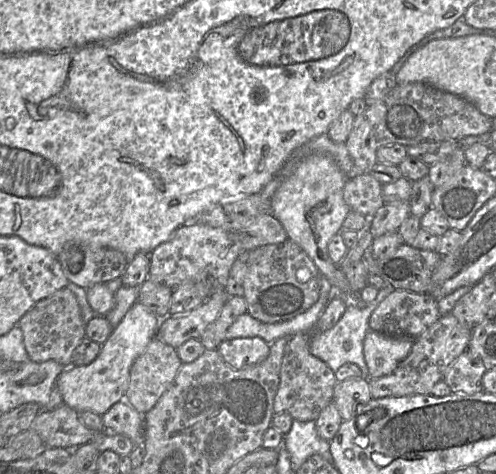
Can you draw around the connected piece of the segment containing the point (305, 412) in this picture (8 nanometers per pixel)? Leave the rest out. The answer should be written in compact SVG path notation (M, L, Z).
M298 333L289 339L285 347L280 383L274 398L274 414L287 411L293 419L316 421L322 410L333 401L334 388L337 384L335 373L321 359L310 352L310 334Z

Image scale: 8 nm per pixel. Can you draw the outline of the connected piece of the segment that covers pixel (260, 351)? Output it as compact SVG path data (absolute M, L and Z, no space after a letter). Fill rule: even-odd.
M261 337L233 338L223 340L217 350L230 367L239 370L265 360L270 344Z

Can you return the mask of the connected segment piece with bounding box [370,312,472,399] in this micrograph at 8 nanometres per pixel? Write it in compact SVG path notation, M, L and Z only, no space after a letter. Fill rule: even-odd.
M450 312L440 316L428 329L414 339L409 354L391 374L370 379L372 398L431 394L434 385L443 379L449 365L468 349L471 332L472 329L461 325Z

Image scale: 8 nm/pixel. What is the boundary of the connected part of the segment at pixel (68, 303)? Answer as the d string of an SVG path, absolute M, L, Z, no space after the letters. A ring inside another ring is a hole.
M66 287L38 301L20 319L24 346L34 362L54 360L65 368L73 365L72 356L76 347L86 336L86 324L74 293Z

